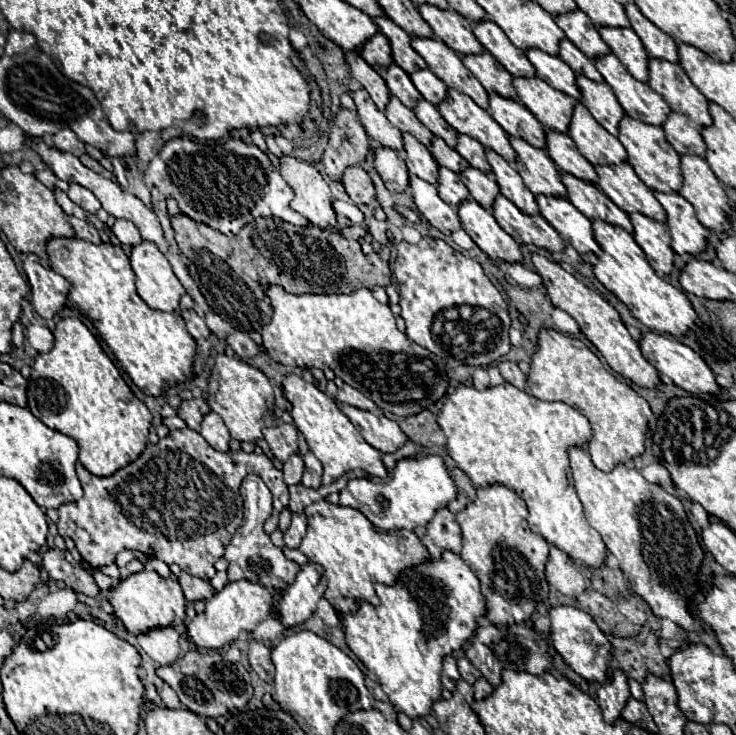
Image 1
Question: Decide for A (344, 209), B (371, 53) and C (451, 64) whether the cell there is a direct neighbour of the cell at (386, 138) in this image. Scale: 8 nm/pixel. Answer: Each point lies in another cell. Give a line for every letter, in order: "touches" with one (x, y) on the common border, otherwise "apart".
A: apart
B: apart
C: apart

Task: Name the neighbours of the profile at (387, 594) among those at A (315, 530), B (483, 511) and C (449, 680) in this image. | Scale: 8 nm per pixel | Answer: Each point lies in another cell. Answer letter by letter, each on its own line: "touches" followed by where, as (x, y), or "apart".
A: touches (375, 593)
B: touches (479, 581)
C: touches (441, 668)

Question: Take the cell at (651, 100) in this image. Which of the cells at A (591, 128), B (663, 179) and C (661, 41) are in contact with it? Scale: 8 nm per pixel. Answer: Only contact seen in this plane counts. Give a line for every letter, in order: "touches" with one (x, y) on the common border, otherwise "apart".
A: apart
B: touches (642, 121)
C: apart

